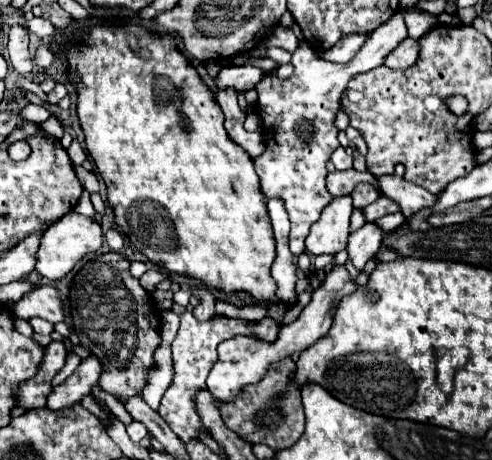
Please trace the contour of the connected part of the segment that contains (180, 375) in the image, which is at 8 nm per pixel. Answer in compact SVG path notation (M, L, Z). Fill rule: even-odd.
M185 311L181 315L181 327L179 327L179 333L177 333L173 345L171 345L175 375L173 375L169 389L165 391L165 395L161 399L159 415L165 419L165 423L171 427L171 431L183 443L187 443L189 439L199 439L199 433L205 431L199 411L197 411L197 405L195 405L195 395L199 391L207 389L205 379L207 379L213 363L217 361L217 345L225 339L235 337L235 335L257 337L261 341L275 341L279 335L279 329L281 329L281 325L271 317L265 317L257 323L249 323L243 319L229 319L229 317L221 317L221 315L215 315L209 321L197 321L193 317L193 313L189 313L189 311Z

